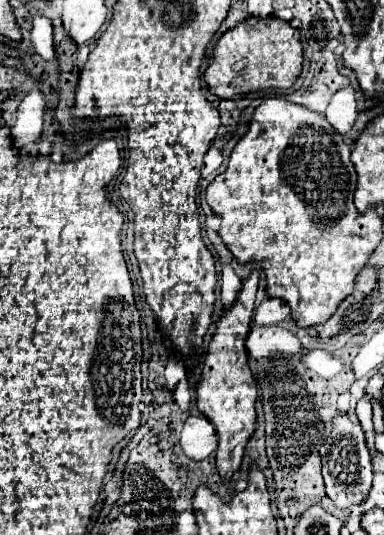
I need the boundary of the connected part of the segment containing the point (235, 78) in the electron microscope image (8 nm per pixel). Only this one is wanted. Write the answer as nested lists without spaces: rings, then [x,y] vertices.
[[[276,16],[246,18],[226,30],[212,48],[204,80],[212,94],[232,98],[234,94],[256,92],[264,88],[290,88],[302,70],[300,32]]]

